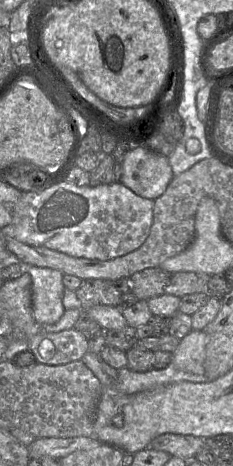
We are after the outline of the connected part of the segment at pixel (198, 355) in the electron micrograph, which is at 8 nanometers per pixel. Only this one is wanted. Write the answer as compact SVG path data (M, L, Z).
M191 330L172 354L172 365L182 371L204 375L207 343L205 330Z

